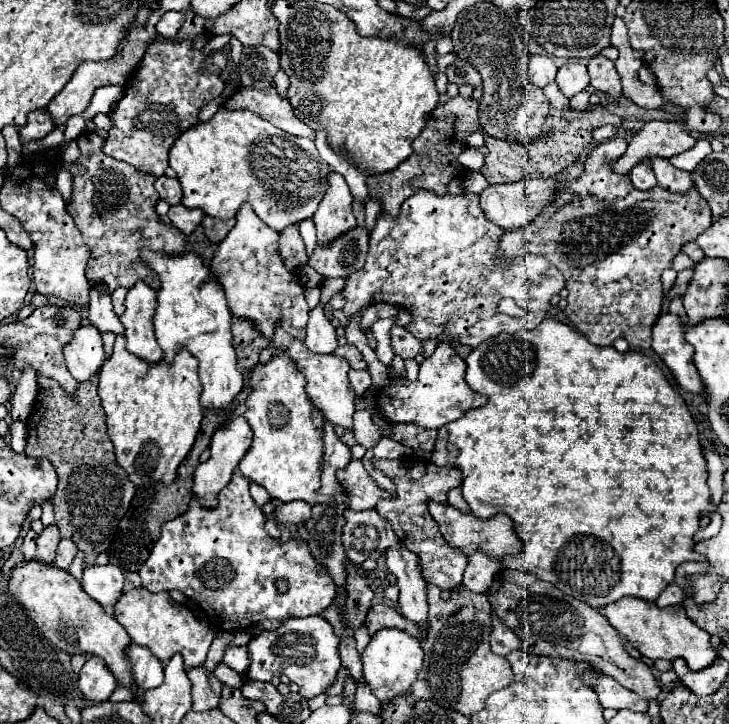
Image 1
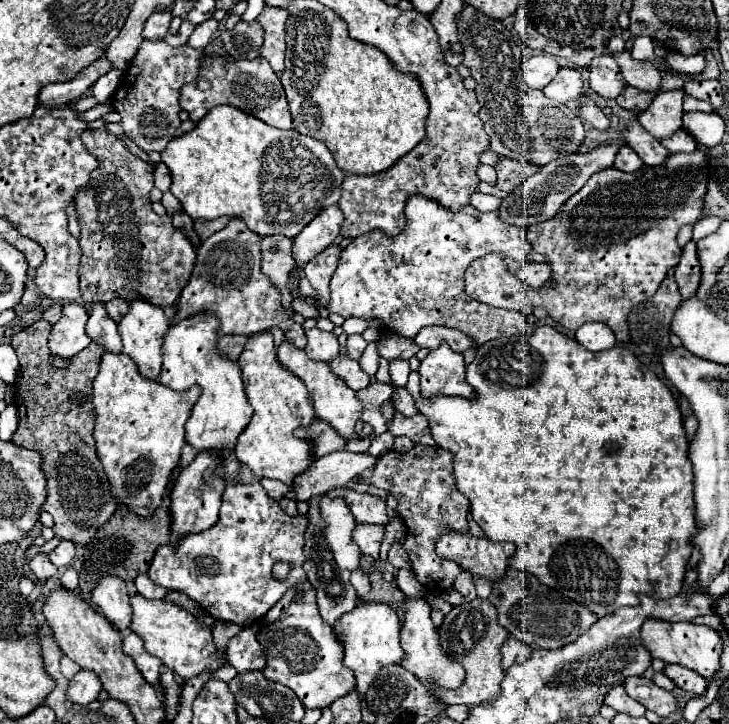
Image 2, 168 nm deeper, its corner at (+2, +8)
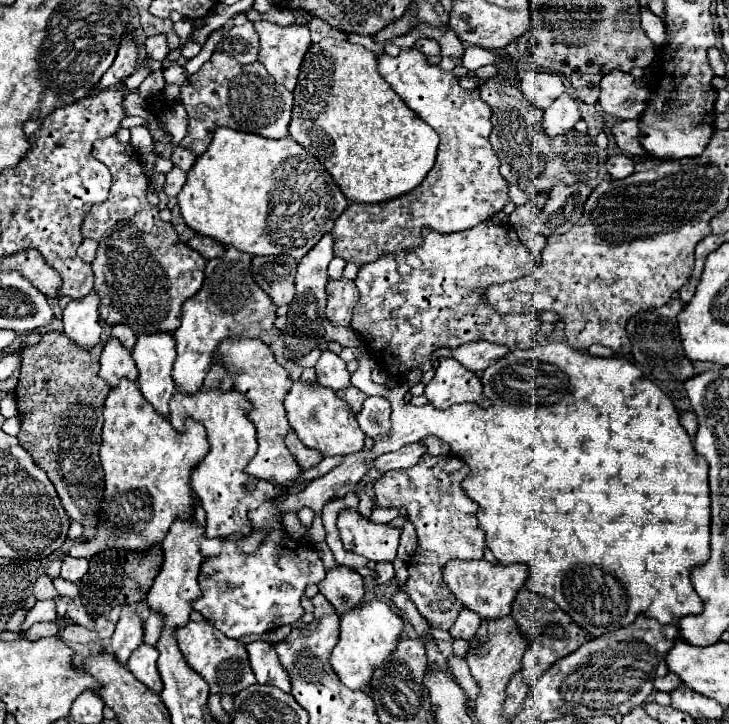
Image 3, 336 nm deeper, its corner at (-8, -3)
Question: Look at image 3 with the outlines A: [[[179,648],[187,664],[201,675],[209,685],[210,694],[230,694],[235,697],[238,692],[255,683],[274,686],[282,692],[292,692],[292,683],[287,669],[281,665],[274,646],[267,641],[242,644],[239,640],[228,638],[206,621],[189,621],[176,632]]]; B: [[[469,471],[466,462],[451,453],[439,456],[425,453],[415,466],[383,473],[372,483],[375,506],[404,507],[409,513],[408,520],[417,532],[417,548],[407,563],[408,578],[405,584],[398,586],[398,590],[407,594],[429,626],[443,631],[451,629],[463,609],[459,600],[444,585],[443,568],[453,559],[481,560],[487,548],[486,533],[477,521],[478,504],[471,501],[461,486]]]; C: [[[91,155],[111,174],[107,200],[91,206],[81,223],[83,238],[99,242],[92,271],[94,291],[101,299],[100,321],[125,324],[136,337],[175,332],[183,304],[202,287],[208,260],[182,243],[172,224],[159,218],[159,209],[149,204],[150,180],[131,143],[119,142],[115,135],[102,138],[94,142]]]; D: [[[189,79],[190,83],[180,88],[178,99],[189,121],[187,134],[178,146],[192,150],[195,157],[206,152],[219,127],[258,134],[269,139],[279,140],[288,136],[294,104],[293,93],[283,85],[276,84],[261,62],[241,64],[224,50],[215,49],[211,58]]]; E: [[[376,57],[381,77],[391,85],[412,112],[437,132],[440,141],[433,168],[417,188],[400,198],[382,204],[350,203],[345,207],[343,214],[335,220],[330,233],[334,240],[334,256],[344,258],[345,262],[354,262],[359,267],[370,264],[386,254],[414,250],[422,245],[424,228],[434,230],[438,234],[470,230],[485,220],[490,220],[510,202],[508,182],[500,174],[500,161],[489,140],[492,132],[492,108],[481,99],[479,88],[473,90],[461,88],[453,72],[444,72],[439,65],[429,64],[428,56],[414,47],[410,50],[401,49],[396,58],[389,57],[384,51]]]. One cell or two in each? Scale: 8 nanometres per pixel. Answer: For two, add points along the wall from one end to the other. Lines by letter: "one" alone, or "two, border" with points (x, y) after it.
A: two, border (246, 645), (248, 662), (257, 682)
B: one
C: one
D: one
E: one

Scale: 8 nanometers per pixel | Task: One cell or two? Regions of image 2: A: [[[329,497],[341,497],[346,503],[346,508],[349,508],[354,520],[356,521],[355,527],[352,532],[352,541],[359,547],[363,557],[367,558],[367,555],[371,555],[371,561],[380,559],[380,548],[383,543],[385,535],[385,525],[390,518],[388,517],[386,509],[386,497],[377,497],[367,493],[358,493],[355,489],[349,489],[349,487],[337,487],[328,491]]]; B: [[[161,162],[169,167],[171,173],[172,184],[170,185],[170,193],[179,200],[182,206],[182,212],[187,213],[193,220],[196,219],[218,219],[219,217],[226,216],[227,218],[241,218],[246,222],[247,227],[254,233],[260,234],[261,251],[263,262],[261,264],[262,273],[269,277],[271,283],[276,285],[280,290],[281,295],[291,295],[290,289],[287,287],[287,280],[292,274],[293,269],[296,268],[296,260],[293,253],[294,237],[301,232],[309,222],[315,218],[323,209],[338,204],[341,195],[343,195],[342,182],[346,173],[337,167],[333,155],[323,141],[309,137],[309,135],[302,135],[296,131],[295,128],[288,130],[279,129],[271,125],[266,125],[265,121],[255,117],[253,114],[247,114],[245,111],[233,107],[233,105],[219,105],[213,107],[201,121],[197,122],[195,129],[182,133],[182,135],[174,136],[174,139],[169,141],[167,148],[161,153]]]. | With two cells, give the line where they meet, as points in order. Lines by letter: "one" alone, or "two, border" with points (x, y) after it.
A: two, border (356, 522), (376, 523), (384, 526)
B: two, border (262, 238), (265, 235), (272, 234), (283, 234), (293, 238)

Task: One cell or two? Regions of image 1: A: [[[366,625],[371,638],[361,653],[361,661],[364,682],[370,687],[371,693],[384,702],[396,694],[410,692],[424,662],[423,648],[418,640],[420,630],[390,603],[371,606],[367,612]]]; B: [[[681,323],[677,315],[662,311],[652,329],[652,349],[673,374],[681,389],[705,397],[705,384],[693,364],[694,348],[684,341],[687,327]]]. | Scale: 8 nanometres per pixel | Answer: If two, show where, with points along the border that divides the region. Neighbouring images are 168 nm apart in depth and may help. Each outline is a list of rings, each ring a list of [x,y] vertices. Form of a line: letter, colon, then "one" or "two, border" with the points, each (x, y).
A: two, border (371, 634), (379, 628), (394, 626), (417, 638)
B: one

